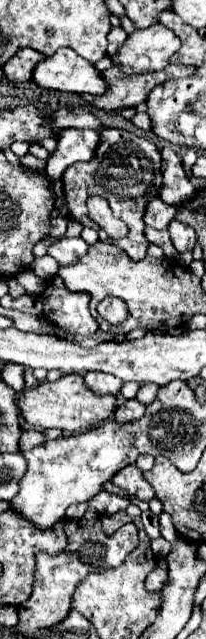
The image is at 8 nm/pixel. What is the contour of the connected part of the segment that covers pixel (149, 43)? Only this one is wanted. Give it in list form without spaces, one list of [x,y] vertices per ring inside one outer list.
[[[153,25],[143,31],[135,31],[127,37],[123,49],[113,57],[115,65],[121,65],[127,73],[151,73],[169,65],[169,59],[179,51],[179,37],[165,25]]]

